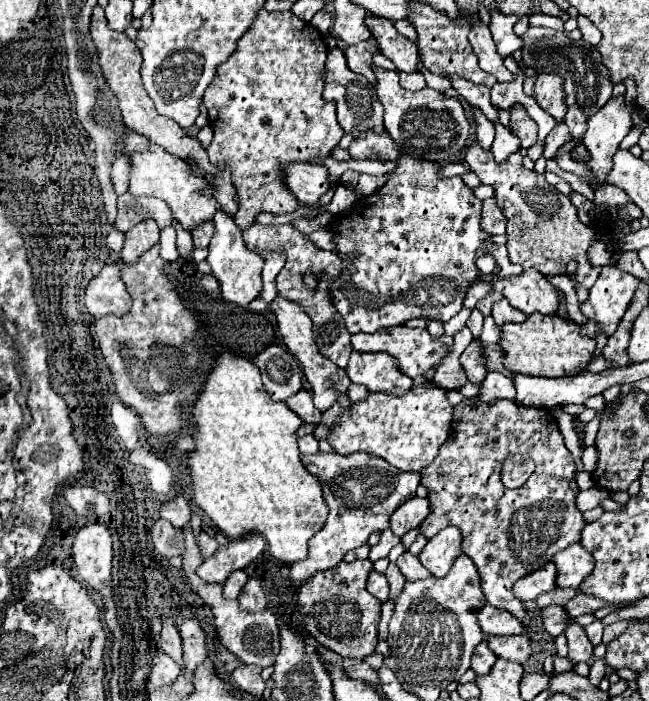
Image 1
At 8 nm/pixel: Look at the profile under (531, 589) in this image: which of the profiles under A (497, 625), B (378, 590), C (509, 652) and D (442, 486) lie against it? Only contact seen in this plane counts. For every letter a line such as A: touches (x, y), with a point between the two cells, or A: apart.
A: apart
B: apart
C: apart
D: touches (525, 576)

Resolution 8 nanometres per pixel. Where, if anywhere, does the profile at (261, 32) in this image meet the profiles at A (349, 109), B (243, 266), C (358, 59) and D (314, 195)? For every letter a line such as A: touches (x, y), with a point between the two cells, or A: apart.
A: touches (330, 99)
B: touches (236, 224)
C: apart
D: touches (284, 180)

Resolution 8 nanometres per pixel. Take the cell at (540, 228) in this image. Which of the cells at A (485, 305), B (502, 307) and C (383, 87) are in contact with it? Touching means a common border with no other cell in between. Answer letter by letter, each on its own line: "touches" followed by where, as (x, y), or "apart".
A: apart
B: apart
C: touches (467, 150)

